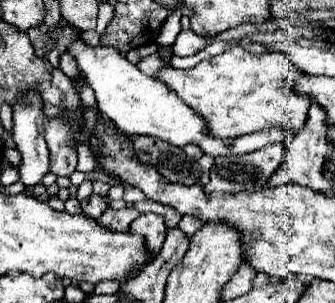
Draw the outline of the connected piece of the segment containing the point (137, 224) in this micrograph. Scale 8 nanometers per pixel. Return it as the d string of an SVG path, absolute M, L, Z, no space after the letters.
M141 214L131 226L129 234L139 234L145 240L145 250L149 256L157 256L165 242L165 218L157 214Z

